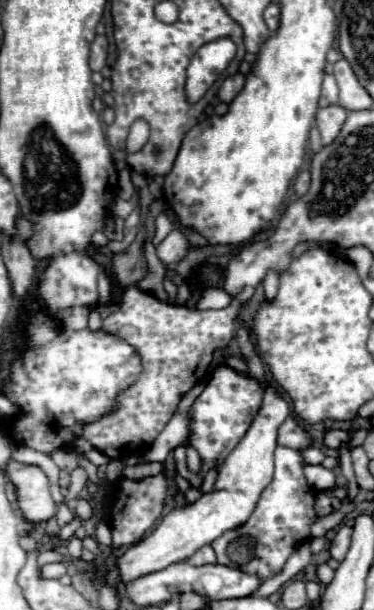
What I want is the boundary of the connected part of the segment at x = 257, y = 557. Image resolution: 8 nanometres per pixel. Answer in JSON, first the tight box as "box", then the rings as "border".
{"box":[211,447,317,579],"border":[[[277,447],[275,477],[261,493],[253,515],[241,527],[225,531],[219,539],[211,543],[217,555],[217,563],[225,567],[237,567],[241,571],[247,571],[249,575],[259,575],[259,579],[269,579],[281,573],[293,549],[309,537],[311,525],[317,519],[313,503],[315,491],[305,481],[299,451]]]}

